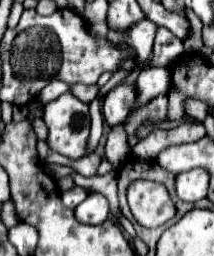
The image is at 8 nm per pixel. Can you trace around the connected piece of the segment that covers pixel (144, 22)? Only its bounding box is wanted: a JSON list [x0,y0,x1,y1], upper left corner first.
[108,18,158,70]

